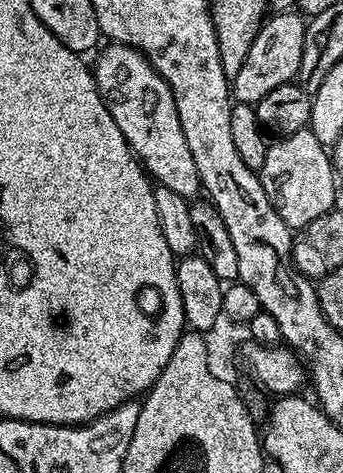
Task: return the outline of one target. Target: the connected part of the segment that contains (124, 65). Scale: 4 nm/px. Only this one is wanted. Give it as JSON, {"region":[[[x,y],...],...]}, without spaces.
{"region":[[[113,43],[107,44],[107,49],[98,57],[98,62],[93,62],[92,72],[94,74],[94,82],[98,85],[98,93],[104,99],[104,103],[108,107],[108,111],[112,115],[112,119],[116,119],[116,127],[120,127],[120,135],[124,135],[124,139],[130,145],[134,156],[142,162],[143,169],[157,184],[168,187],[168,191],[176,191],[176,195],[187,199],[194,199],[203,192],[202,180],[200,179],[200,171],[196,171],[196,163],[192,160],[192,151],[188,147],[188,139],[184,139],[184,131],[180,127],[180,115],[176,111],[176,99],[173,91],[168,87],[168,83],[161,77],[158,72],[152,67],[152,63],[142,54],[139,49],[133,49],[130,45],[116,45]]]}

